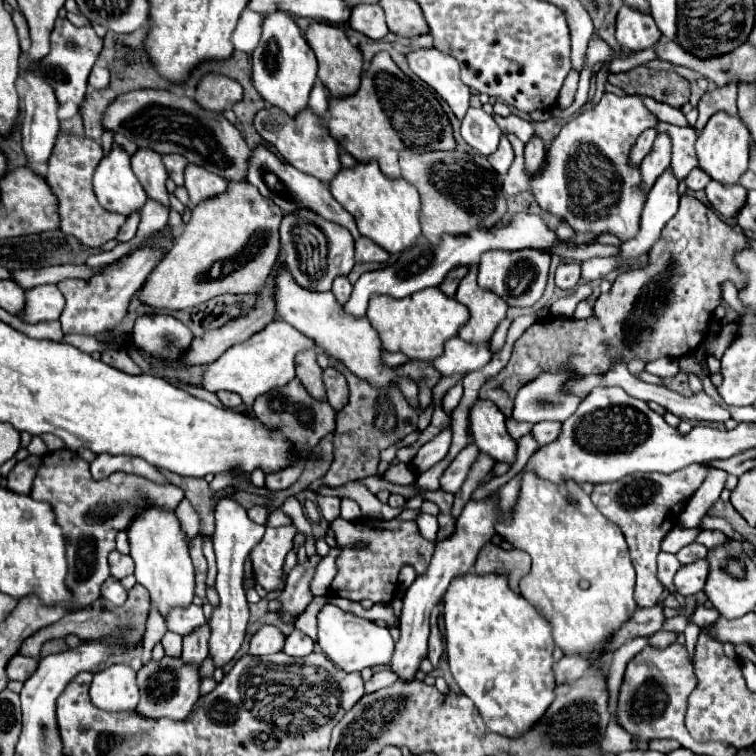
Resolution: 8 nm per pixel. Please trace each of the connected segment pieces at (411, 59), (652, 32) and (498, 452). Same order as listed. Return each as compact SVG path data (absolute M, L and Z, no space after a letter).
M434 47L410 49L404 57L408 67L450 105L458 119L462 119L466 115L472 93L460 79L458 61Z
M622 7L616 17L616 41L628 51L650 49L660 39L660 29L654 25L650 13L642 13L630 7Z
M478 399L470 409L468 421L474 443L484 453L488 453L494 461L504 461L508 465L516 463L518 441L510 437L506 429L506 417L492 401Z

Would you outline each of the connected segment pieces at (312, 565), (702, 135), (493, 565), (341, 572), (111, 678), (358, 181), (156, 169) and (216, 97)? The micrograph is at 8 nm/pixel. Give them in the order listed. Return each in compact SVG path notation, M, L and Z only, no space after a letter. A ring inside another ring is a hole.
M313 555L309 557L304 565L296 565L288 579L286 579L286 587L282 591L282 595L278 597L282 601L282 615L284 621L290 621L294 615L300 615L306 605L312 601L312 591L310 591L310 581L316 573L316 565L322 557Z
M714 113L706 123L706 127L698 133L698 141L696 141L698 167L702 167L714 181L732 185L740 179L744 171L748 171L750 141L752 137L740 117L730 117L728 113Z
M486 543L476 559L474 565L476 573L508 573L510 587L518 589L518 581L522 575L530 571L530 557L520 549L502 549L500 545Z
M338 517L330 523L330 528L335 534L337 546L342 549L340 557L336 559L338 573L330 590L340 597L341 593L346 593L346 599L352 601L370 599L374 603L390 603L398 585L400 567L404 563L410 563L416 573L424 573L434 553L434 543L420 537L414 521L380 521L367 518L364 522L354 522ZM351 539L357 539L355 544L351 545ZM361 543L365 546L359 547Z
M116 663L98 671L90 685L90 699L104 711L130 711L138 703L136 671L126 663Z
M376 161L358 163L352 169L340 169L340 173L330 181L330 191L334 199L338 199L338 203L356 219L358 231L388 253L406 251L422 235L418 191L404 179L386 179Z
M138 149L132 155L132 171L140 179L146 195L168 207L168 191L164 187L168 175L162 163L162 155L152 149Z
M208 73L204 75L198 85L196 85L196 97L200 107L208 111L222 113L228 109L232 103L242 99L242 87L234 79L218 73Z

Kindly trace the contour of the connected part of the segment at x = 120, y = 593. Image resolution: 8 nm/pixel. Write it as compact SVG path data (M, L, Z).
M108 577L108 579L104 581L104 585L102 585L102 597L104 597L104 599L112 601L114 605L122 605L122 603L126 601L126 595L128 595L128 593L124 591L124 587L120 585L118 579Z

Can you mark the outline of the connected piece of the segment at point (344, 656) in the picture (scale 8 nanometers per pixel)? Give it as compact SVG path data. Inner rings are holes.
M328 603L318 613L318 645L326 653L330 661L334 661L344 671L362 671L372 665L386 665L392 657L394 643L390 631L380 627L368 619L356 617L352 613L342 611L340 607Z

